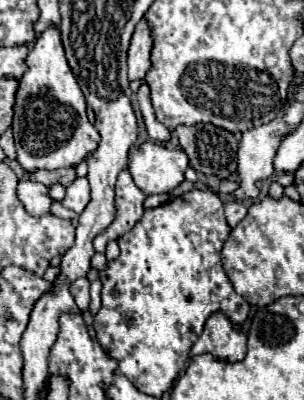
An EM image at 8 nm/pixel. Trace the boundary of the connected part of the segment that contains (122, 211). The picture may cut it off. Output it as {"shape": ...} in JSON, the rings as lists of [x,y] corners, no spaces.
{"shape":[[[122,170],[118,174],[118,182],[116,182],[116,210],[118,210],[118,214],[116,214],[116,220],[108,226],[108,230],[102,236],[96,236],[96,240],[94,240],[96,252],[104,252],[108,240],[120,238],[124,232],[128,232],[142,218],[144,200],[146,200],[146,194],[134,184],[130,172]]]}

